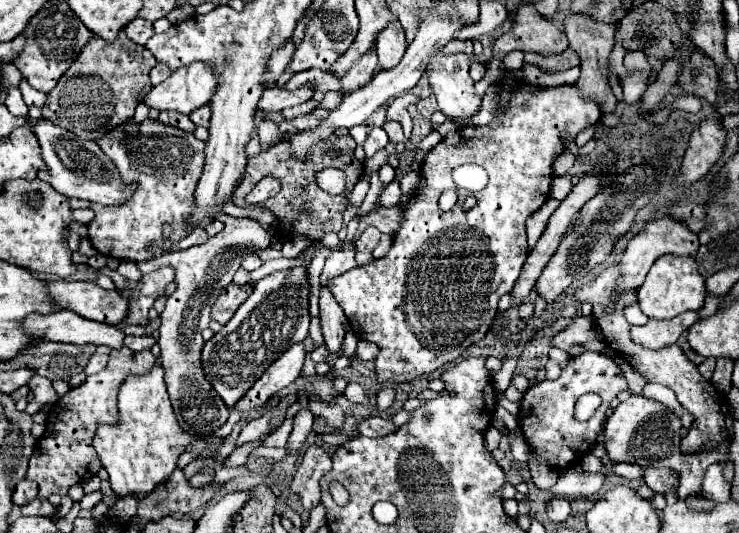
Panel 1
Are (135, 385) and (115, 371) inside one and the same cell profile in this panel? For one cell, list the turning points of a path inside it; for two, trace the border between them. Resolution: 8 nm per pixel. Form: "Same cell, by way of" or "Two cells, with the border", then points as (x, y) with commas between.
Two cells, with the border (99, 456), (93, 447), (93, 439), (101, 425), (118, 425), (120, 423), (118, 394), (121, 385), (128, 376), (149, 374), (150, 370), (159, 363)

